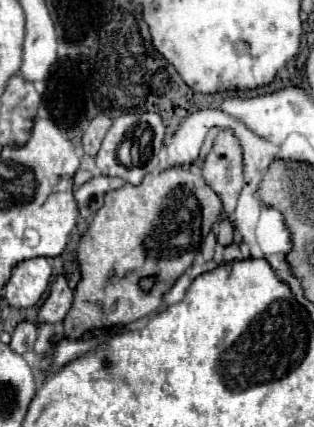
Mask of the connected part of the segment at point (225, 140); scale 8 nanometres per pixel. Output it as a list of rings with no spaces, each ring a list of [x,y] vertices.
[[[222,129],[214,141],[214,147],[204,159],[202,175],[208,185],[220,195],[226,215],[236,207],[238,195],[244,185],[242,145],[230,129]]]

